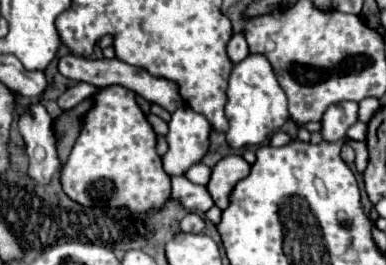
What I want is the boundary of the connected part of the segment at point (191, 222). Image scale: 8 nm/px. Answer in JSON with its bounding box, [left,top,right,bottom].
[181,214,205,232]

